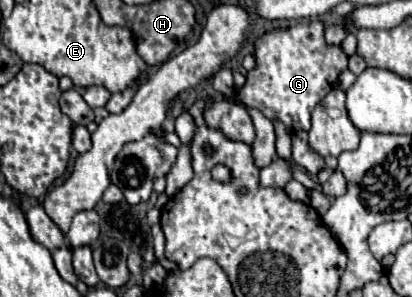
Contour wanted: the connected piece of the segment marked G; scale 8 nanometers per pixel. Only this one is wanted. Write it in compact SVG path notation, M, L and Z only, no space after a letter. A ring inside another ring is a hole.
M306 21L262 33L254 41L256 67L248 71L238 101L246 107L258 107L272 121L280 119L288 131L308 131L312 109L336 87L340 73L348 69L348 55L340 45L328 45L324 31L324 21Z

